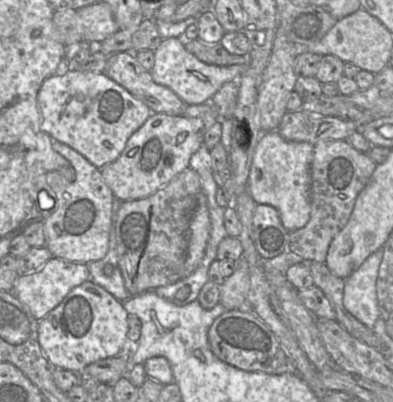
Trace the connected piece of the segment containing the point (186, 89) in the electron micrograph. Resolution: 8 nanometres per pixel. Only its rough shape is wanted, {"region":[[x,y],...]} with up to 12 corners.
{"region":[[164,38],[151,75],[187,105],[211,101],[247,65],[210,65]]}

